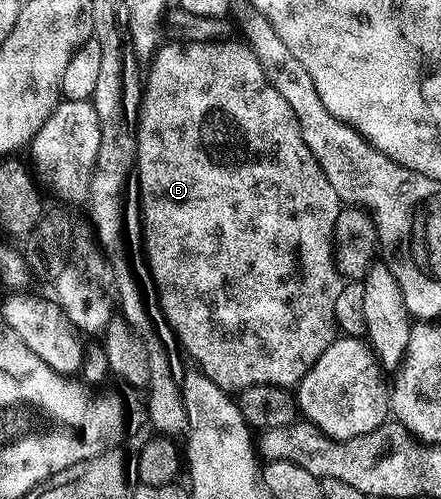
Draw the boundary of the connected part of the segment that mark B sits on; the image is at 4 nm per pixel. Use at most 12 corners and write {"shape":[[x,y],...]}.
{"shape":[[247,43],[157,46],[142,251],[222,390],[338,338],[340,198]]}

